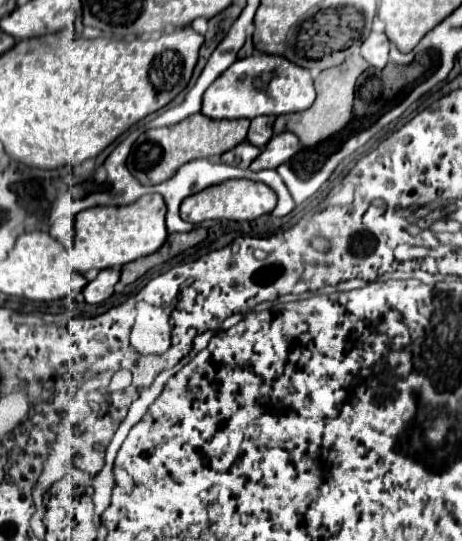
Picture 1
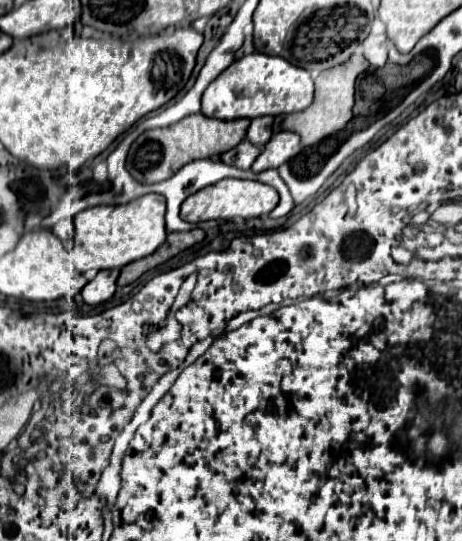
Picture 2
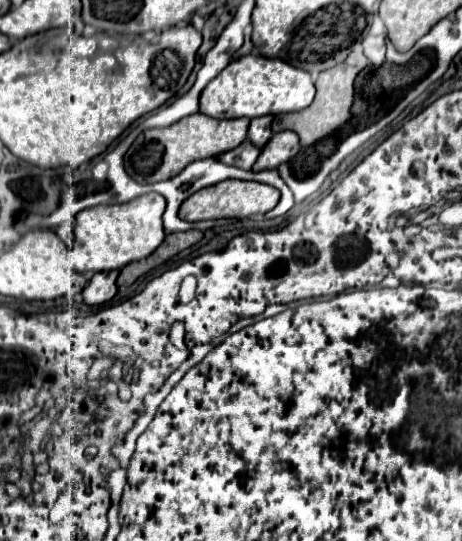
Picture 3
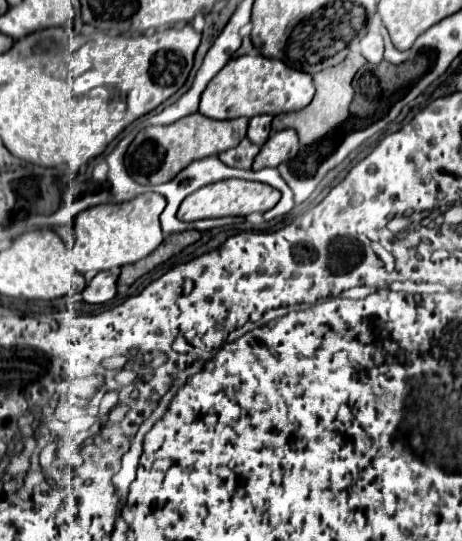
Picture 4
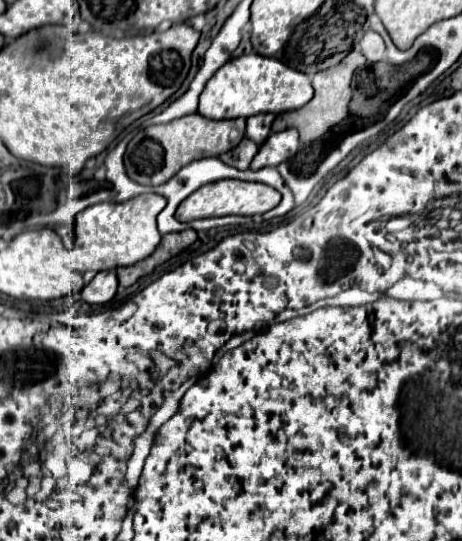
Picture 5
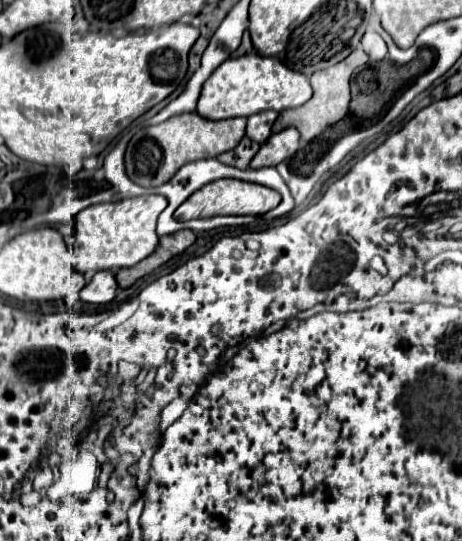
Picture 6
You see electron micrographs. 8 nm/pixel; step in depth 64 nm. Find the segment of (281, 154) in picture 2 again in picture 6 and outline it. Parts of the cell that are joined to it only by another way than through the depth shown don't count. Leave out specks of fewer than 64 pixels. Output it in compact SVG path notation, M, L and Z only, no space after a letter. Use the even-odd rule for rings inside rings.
M284 128L278 134L272 134L258 150L258 154L252 158L250 168L264 168L264 166L276 166L286 158L292 158L298 150L298 130L296 128Z

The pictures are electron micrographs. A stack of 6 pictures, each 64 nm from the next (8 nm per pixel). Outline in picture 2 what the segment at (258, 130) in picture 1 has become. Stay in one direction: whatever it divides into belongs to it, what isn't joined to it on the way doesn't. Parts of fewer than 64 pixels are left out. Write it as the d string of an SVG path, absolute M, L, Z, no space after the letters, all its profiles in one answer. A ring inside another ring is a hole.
M266 116L266 118L254 118L250 128L248 128L248 140L258 146L258 148L264 148L264 144L270 140L272 136L272 122L274 122L274 116Z

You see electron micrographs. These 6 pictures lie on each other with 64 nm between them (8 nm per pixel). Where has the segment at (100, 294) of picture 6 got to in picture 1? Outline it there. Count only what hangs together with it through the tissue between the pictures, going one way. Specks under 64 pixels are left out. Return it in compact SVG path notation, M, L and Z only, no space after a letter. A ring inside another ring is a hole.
M106 268L102 270L92 282L86 284L86 288L82 290L84 298L88 304L98 304L108 300L114 294L114 286L120 278L120 268Z

